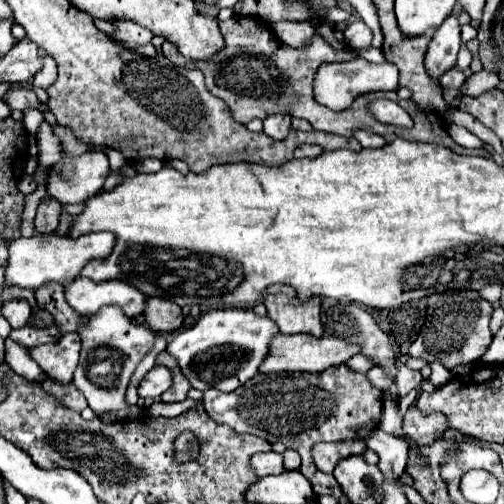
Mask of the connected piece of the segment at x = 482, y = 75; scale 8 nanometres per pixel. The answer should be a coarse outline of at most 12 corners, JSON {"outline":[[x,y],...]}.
{"outline":[[494,70],[474,72],[460,88],[462,94],[480,96],[500,84]]}

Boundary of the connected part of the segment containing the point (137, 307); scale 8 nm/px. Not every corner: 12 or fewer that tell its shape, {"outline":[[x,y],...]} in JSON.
{"outline":[[78,276],[64,288],[66,302],[82,316],[120,306],[128,318],[144,310],[140,290]]}

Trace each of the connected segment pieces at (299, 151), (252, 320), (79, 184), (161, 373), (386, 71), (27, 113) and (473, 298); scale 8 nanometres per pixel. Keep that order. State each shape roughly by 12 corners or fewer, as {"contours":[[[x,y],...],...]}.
{"contours":[[[298,146],[294,158],[316,158],[320,146]],[[210,310],[166,352],[196,390],[256,376],[278,332],[252,310]],[[102,150],[62,158],[48,176],[48,194],[82,204],[110,174]],[[154,366],[140,382],[142,398],[158,398],[172,386],[172,370]],[[364,58],[320,66],[314,96],[344,110],[358,94],[396,90],[396,66]],[[38,109],[23,112],[26,132],[35,135],[44,121]],[[438,294],[408,354],[468,364],[492,342],[490,302]]]}

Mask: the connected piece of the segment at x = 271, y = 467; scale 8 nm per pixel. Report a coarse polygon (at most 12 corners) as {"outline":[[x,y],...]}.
{"outline":[[258,452],[250,458],[256,476],[284,472],[282,456]]}

